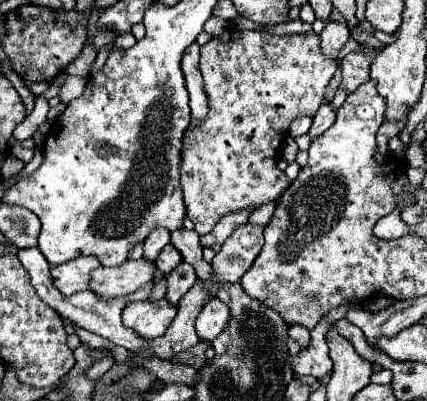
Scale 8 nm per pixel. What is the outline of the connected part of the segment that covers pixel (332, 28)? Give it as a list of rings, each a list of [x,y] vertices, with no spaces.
[[[341,21],[327,23],[327,27],[321,33],[321,51],[323,51],[323,55],[329,57],[329,59],[337,59],[341,47],[347,43],[347,39],[349,39],[347,25],[343,25]]]

